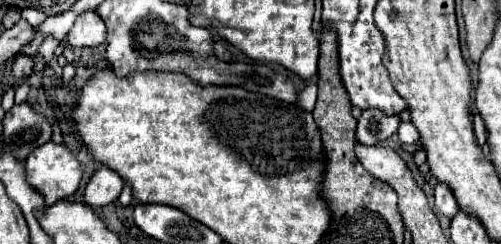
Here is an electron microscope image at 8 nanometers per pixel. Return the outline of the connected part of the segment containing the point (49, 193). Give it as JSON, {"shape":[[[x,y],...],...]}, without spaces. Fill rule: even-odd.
{"shape":[[[46,142],[38,146],[24,162],[26,182],[50,206],[58,198],[68,198],[78,190],[82,170],[76,156],[64,146]]]}

